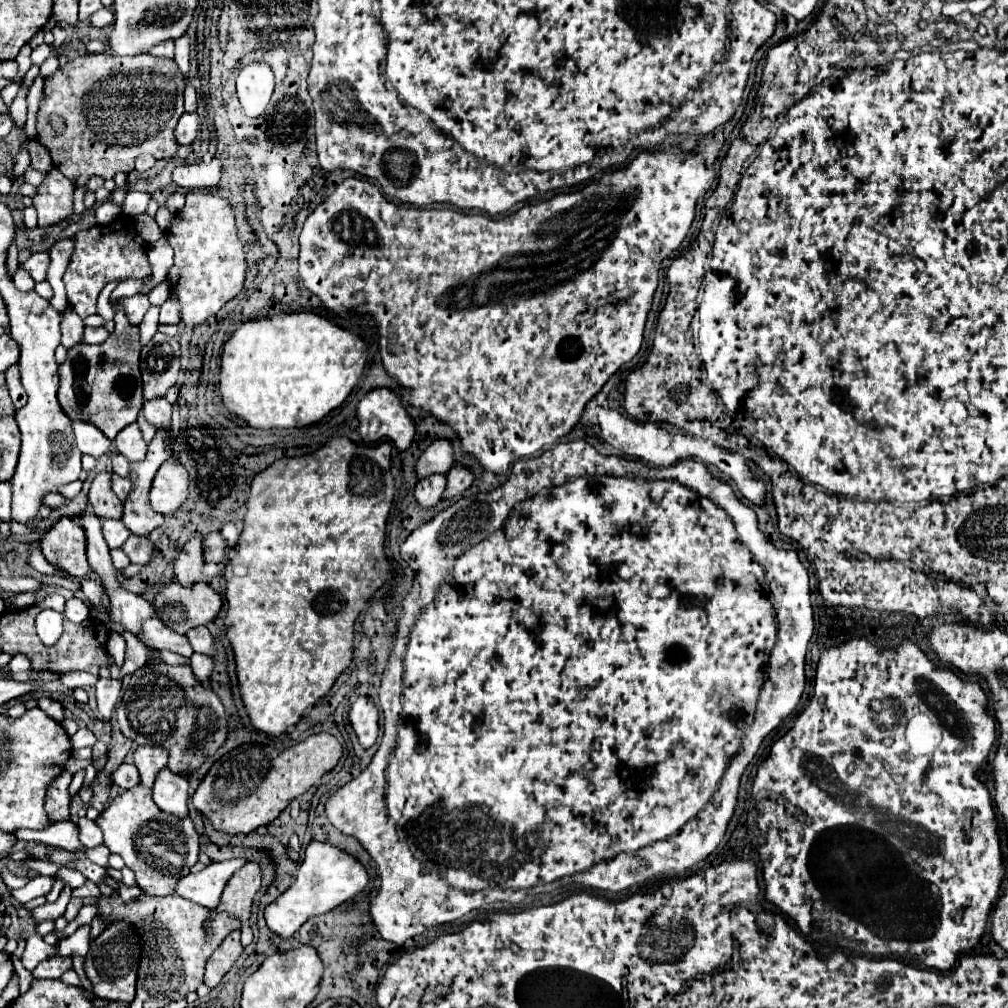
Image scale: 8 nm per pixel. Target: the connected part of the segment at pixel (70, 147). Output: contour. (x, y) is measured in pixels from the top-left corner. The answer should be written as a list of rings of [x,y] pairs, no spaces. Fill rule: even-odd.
[[[85,54],[81,58],[75,58],[73,62],[63,64],[59,70],[55,70],[51,76],[45,78],[43,98],[39,102],[39,112],[37,112],[35,140],[49,150],[55,168],[59,168],[75,186],[85,186],[91,176],[103,176],[107,180],[113,178],[117,172],[129,174],[133,170],[135,158],[143,152],[153,154],[157,160],[173,158],[179,148],[175,146],[173,130],[183,114],[185,84],[187,84],[185,76],[179,76],[175,62],[167,58],[153,58],[151,54],[143,56]],[[51,114],[59,114],[67,122],[65,132],[59,136],[55,136],[55,132],[47,122]]]

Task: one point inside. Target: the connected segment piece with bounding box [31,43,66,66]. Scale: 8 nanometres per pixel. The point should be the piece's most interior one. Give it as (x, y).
(43, 51)

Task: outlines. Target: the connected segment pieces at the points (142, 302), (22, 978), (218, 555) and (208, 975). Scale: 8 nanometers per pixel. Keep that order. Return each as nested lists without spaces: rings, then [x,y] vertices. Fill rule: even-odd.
[[[135,294],[131,298],[123,298],[119,308],[125,312],[129,324],[139,326],[141,320],[143,320],[143,316],[145,316],[145,312],[149,310],[149,298],[141,296],[141,294]]]
[[[15,960],[15,968],[17,968],[17,972],[19,972],[19,974],[17,974],[17,976],[19,976],[19,992],[23,994],[23,990],[27,990],[27,988],[33,984],[35,976],[33,976],[29,970],[25,970],[19,960]]]
[[[211,532],[209,536],[205,536],[205,540],[203,540],[205,562],[217,562],[217,564],[223,562],[225,560],[225,550],[227,550],[227,544],[221,538],[219,532]]]
[[[231,932],[231,936],[227,936],[227,940],[223,940],[223,944],[211,954],[205,968],[205,984],[209,988],[215,988],[221,982],[221,978],[229,972],[229,968],[235,964],[241,952],[243,946],[239,942],[239,932]]]

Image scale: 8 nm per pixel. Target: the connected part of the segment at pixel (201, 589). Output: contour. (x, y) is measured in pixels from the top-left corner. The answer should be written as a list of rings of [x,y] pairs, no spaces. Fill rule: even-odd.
[[[177,580],[161,586],[153,608],[159,620],[179,634],[187,634],[199,624],[209,624],[221,610],[221,596],[205,582],[181,586]]]

